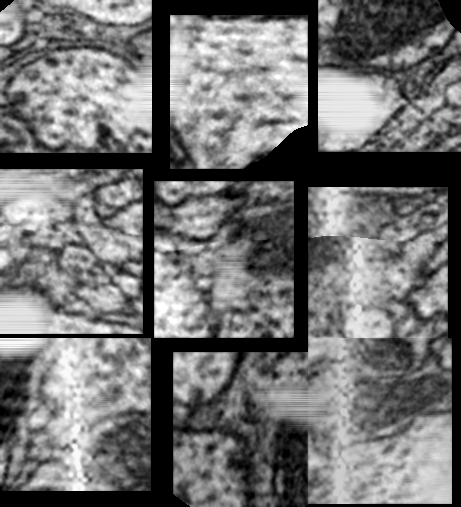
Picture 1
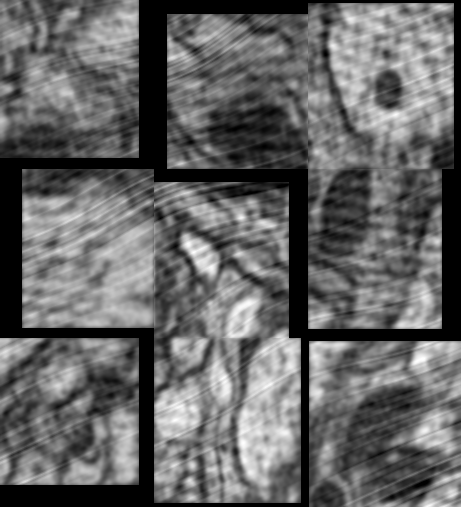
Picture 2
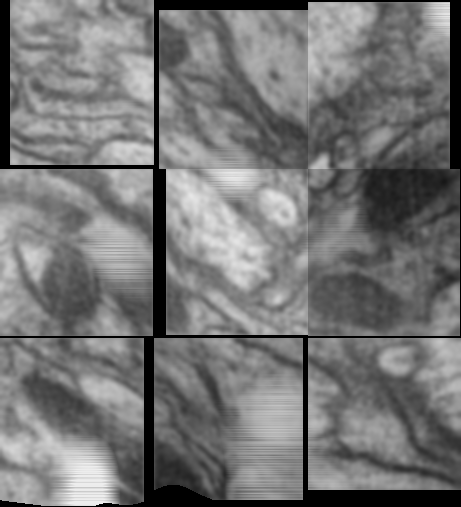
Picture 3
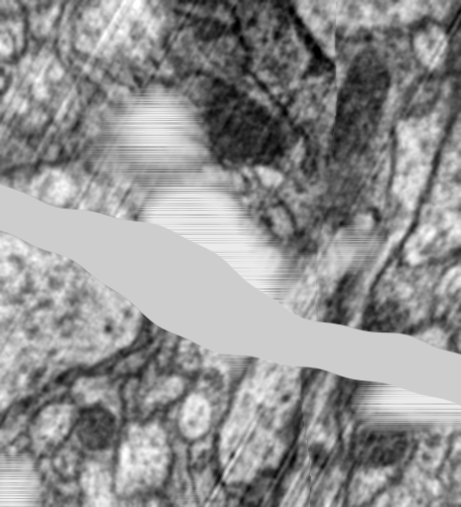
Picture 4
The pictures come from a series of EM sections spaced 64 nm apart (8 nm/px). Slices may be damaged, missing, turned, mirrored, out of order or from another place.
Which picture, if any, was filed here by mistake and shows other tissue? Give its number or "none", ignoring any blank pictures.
none

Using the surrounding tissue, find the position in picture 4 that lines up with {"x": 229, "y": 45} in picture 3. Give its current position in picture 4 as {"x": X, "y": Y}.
{"x": 88, "y": 366}

